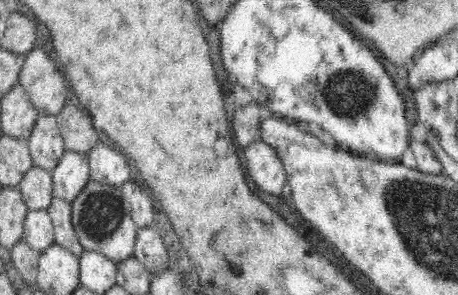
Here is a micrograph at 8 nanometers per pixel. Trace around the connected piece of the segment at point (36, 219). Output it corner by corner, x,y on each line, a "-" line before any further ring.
28,210
24,219
23,239
33,248
41,253
54,241
54,225
48,210

